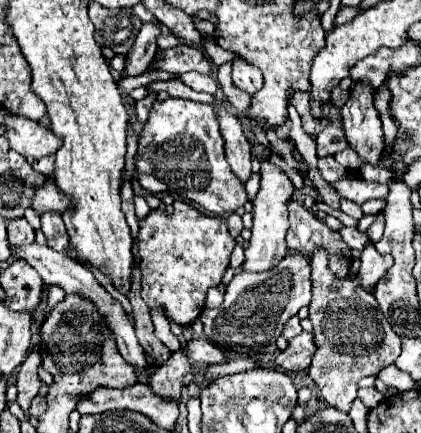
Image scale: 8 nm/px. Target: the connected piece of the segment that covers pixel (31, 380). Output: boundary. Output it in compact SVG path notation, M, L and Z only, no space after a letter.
M34 345L34 349L26 357L26 361L20 365L18 375L16 375L16 387L18 387L18 399L16 401L24 409L26 415L28 415L28 407L30 407L32 397L42 387L42 379L38 377L38 369L42 367L42 355L40 355L40 351L42 351L42 347Z

